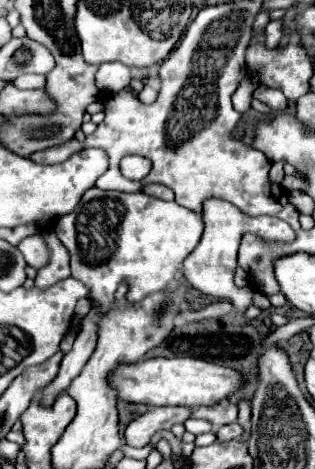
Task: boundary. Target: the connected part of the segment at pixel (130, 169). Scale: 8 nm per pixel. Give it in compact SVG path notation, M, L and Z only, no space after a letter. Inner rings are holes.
M128 155L124 157L124 161L120 163L120 171L124 177L134 179L134 181L142 181L148 173L150 173L150 161L144 157L136 157L136 155Z

